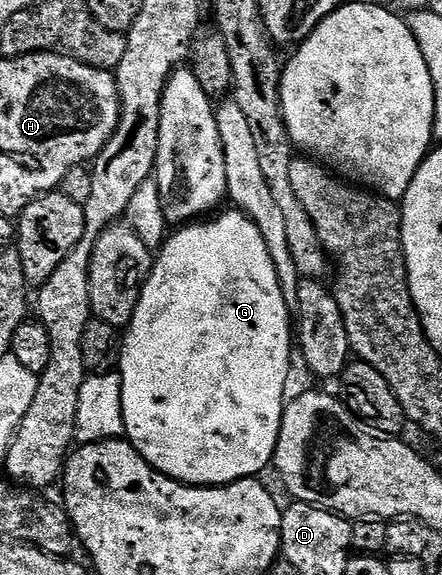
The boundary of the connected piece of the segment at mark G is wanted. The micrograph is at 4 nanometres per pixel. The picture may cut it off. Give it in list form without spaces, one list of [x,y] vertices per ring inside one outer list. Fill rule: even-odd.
[[[231,209],[225,213],[221,219],[209,218],[207,221],[193,221],[187,225],[181,226],[179,229],[167,236],[166,242],[159,248],[158,254],[155,256],[154,262],[150,267],[150,274],[145,278],[144,285],[140,289],[140,300],[136,302],[136,308],[132,314],[132,320],[128,322],[126,330],[122,335],[122,342],[118,347],[118,363],[120,359],[120,368],[118,374],[120,376],[120,388],[122,389],[122,417],[124,418],[124,435],[127,442],[141,457],[146,460],[149,465],[156,471],[161,471],[166,477],[176,479],[180,483],[187,483],[190,487],[222,487],[225,483],[236,483],[239,479],[250,479],[259,476],[259,471],[269,470],[270,464],[273,462],[276,454],[276,442],[280,436],[280,418],[284,415],[286,406],[286,398],[284,399],[284,386],[288,383],[288,366],[292,363],[292,355],[294,359],[294,327],[290,320],[290,309],[286,307],[284,301],[285,290],[280,286],[280,278],[277,277],[276,266],[269,257],[268,247],[265,244],[264,236],[260,230],[244,213],[238,209]]]

